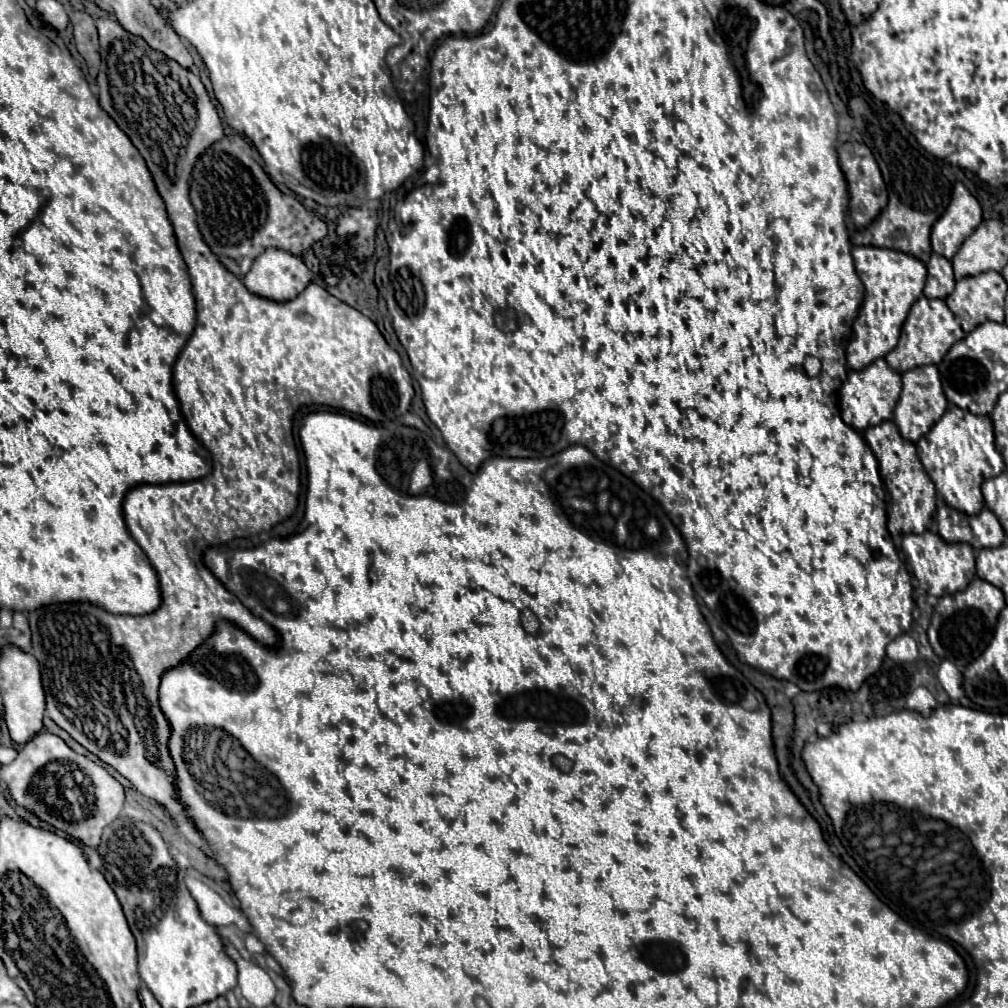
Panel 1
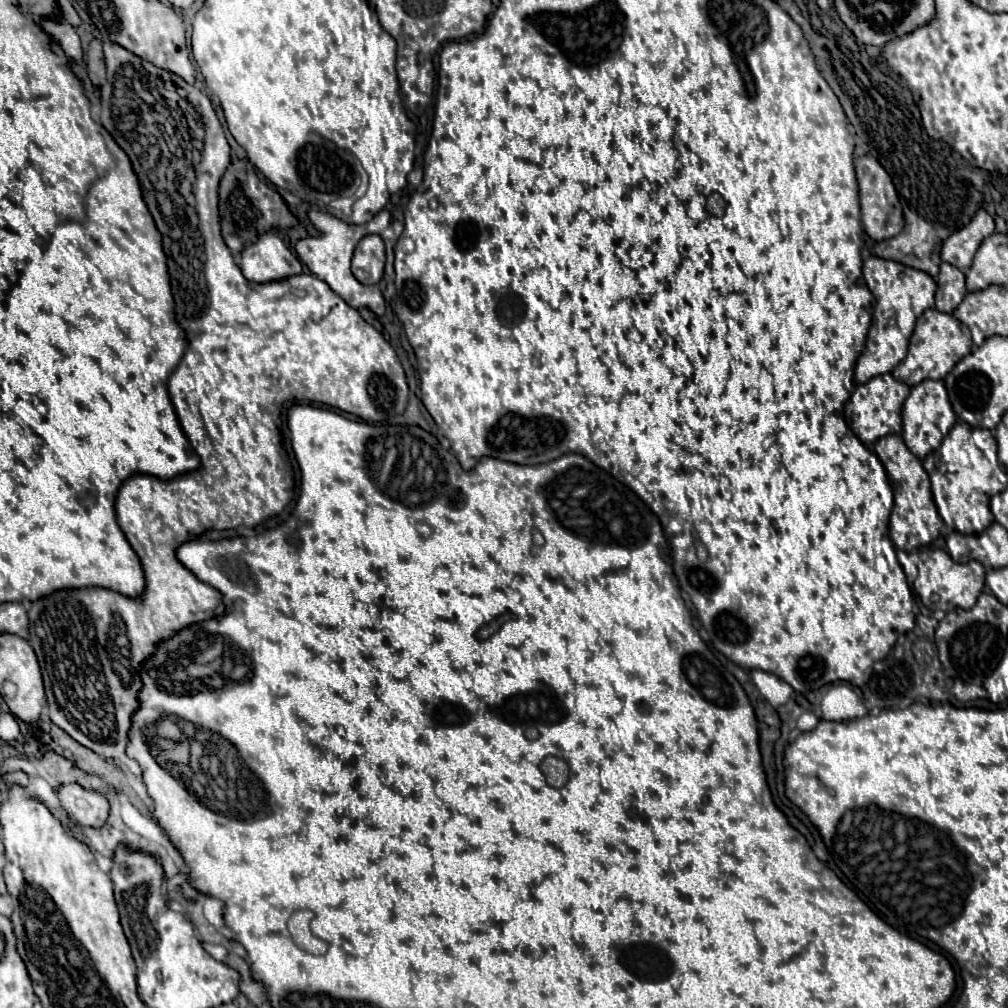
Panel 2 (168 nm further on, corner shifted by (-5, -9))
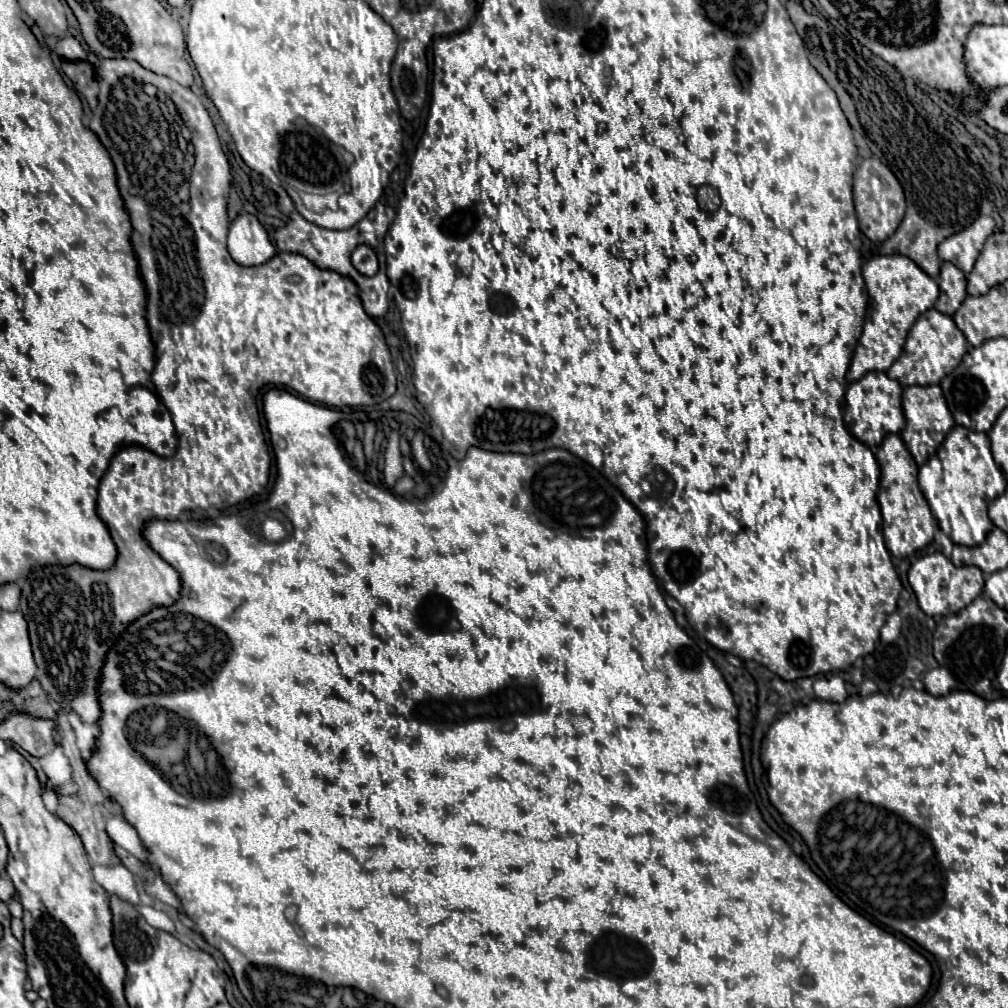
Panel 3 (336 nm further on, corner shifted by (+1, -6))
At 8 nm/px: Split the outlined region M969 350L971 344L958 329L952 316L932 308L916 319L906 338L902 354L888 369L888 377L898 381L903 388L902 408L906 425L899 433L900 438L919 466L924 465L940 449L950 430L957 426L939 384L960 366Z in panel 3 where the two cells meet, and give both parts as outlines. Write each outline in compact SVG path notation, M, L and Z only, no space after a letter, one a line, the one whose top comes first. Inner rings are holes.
M935 308L922 313L910 328L902 354L896 358L894 364L888 369L887 375L898 381L902 388L920 385L939 385L944 377L955 371L964 355L971 350L971 344L952 316L944 315Z
M914 385L903 388L902 408L906 425L899 433L900 438L903 439L915 462L922 466L929 457L932 457L932 454L940 449L945 437L954 426L957 426L957 423L955 423L954 416L948 408L942 388L939 385L926 387Z

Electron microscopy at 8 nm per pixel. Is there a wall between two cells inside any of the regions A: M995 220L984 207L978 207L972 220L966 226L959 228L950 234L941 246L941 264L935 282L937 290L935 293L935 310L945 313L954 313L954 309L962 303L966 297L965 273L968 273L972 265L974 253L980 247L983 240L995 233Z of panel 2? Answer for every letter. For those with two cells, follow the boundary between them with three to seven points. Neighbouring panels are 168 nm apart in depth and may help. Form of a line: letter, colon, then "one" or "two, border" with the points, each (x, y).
A: two, border (941, 261), (947, 261), (965, 272)

